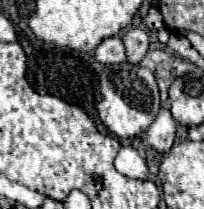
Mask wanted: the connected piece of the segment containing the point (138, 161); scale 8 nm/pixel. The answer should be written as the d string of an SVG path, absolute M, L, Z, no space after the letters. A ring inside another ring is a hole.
M121 147L121 151L115 157L115 169L125 177L141 181L145 181L149 173L145 159L133 147Z

